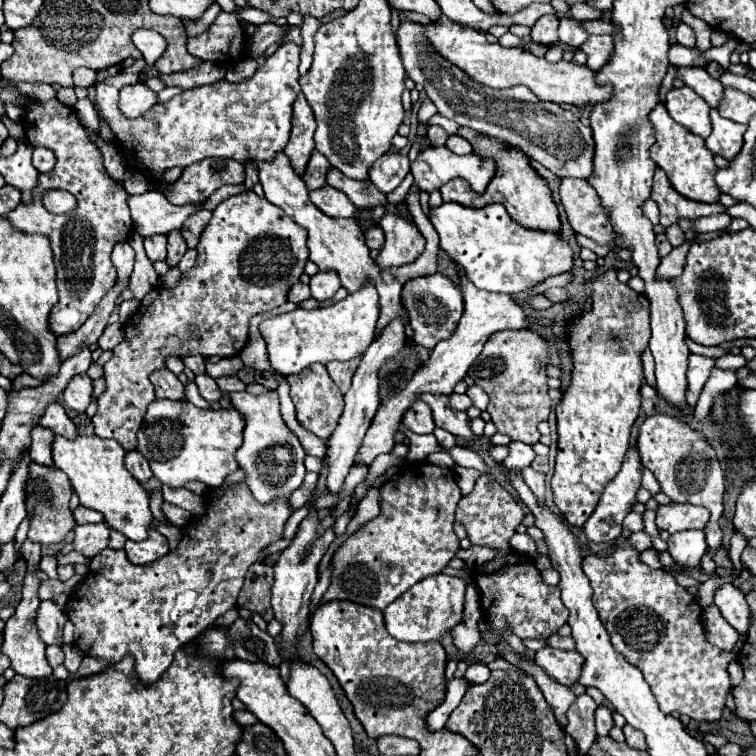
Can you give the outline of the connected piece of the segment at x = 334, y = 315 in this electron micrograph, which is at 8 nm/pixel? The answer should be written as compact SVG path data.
M365 283L357 293L347 295L345 299L317 309L295 309L285 315L265 319L259 325L259 331L267 343L267 353L271 367L281 375L301 373L311 363L329 361L349 361L361 357L363 351L373 343L375 325L379 319L379 295L375 295L375 285Z

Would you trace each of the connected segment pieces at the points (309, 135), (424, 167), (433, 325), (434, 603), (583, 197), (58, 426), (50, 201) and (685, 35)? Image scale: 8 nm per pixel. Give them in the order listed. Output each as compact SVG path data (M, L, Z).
M299 93L293 103L293 119L291 119L291 139L287 147L283 149L289 157L293 169L301 175L305 171L305 165L309 161L309 155L315 147L313 133L315 133L315 117L311 111L311 105L307 103L305 95Z
M429 147L422 151L419 156L410 163L410 172L414 177L415 183L418 183L418 187L421 191L431 193L435 189L439 189L443 183L451 181L451 179L465 179L471 189L475 193L483 193L483 189L487 189L489 181L495 177L495 161L489 161L489 159L483 159L481 155L475 155L475 153L469 153L469 155L457 155L453 151L449 151L447 147Z
M441 273L427 275L427 277L415 277L409 283L405 283L401 293L403 305L409 311L409 323L413 329L413 341L421 347L433 349L437 341L451 337L455 331L461 315L463 315L463 295L457 291L457 287Z
M435 575L415 583L399 599L387 605L383 611L387 631L399 641L437 641L445 631L459 623L463 613L463 595L467 581L449 575Z
M561 179L559 197L575 233L589 237L597 245L607 245L611 251L617 249L617 233L609 221L609 211L603 209L587 179Z
M49 403L47 405L47 411L43 413L41 421L39 421L43 427L49 427L53 429L53 433L57 435L63 435L67 439L73 439L77 435L77 427L73 425L73 421L69 419L69 415L65 413L63 405L61 403Z
M61 189L43 191L41 199L43 199L43 207L55 215L71 213L77 207L77 199L69 191L61 191Z
M679 23L679 25L677 25L675 39L677 39L677 43L683 45L683 47L695 47L695 33L693 33L693 29L691 29L689 25L685 25L685 23Z

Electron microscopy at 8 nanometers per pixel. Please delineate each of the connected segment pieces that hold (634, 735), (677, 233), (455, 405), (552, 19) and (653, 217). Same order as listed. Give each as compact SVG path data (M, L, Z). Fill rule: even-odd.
M625 725L625 727L623 727L623 733L625 733L625 741L629 743L629 747L635 747L635 749L645 749L645 747L647 747L645 735L643 735L641 731L637 731L635 727Z
M671 225L665 229L665 235L673 247L679 247L685 241L685 233L679 229L679 225Z
M457 393L449 395L449 403L451 403L451 409L455 411L465 411L471 407L471 399L467 395L457 395Z
M543 15L537 19L537 23L531 27L531 37L535 43L553 43L557 41L557 25L559 19L555 15Z
M647 199L647 203L643 203L643 215L647 215L653 225L659 224L659 207L653 199Z

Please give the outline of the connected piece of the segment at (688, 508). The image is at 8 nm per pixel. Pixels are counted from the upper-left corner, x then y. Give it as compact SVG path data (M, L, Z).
M669 503L657 507L655 525L659 531L667 531L669 535L683 529L703 529L709 519L709 511L695 505Z

